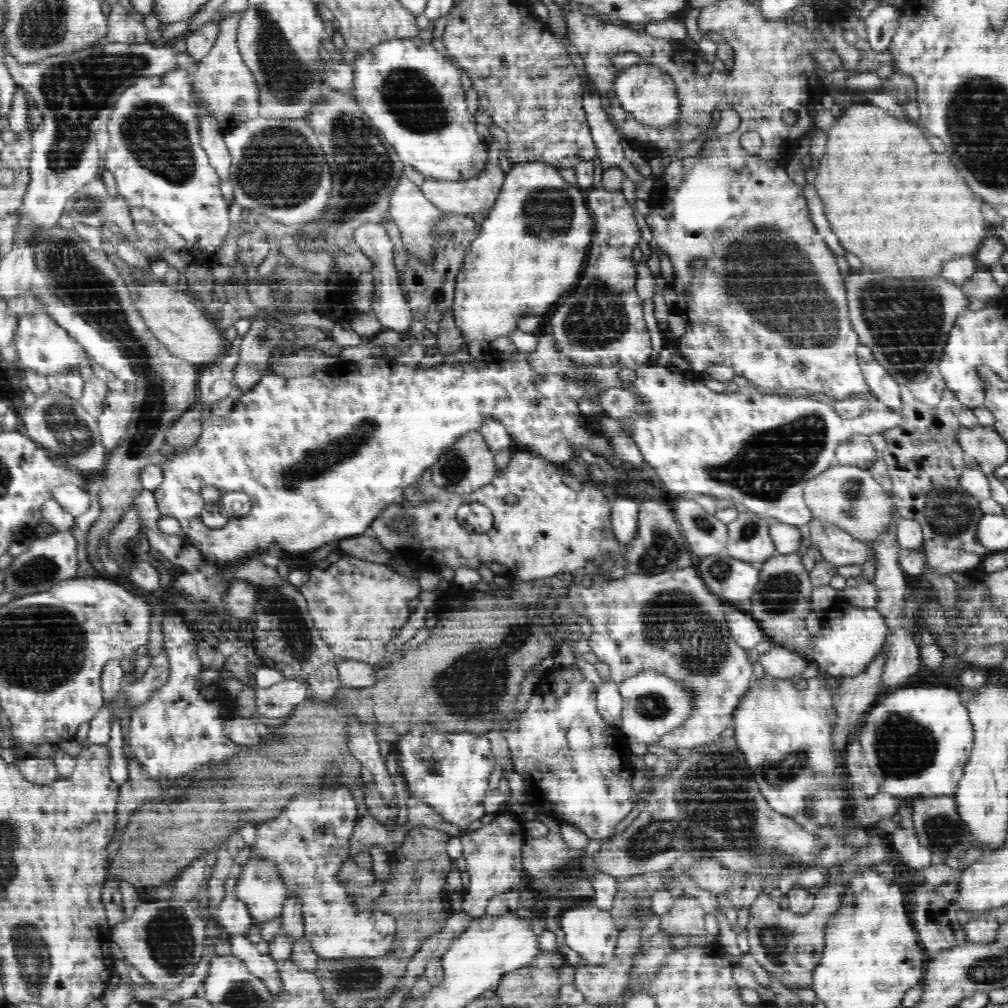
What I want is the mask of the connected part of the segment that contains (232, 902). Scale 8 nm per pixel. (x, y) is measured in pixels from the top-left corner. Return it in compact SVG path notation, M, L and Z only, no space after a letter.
M226 893L216 908L216 921L230 934L247 934L254 924L248 907L234 893Z

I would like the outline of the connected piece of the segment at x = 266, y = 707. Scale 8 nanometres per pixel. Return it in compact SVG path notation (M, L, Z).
M285 678L282 683L266 688L257 684L253 686L257 712L266 718L287 717L297 704L309 698L306 684L303 684L298 678Z

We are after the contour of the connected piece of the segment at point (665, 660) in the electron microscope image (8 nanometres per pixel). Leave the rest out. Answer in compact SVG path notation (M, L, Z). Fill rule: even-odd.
M684 568L684 570L668 571L656 576L623 574L614 582L572 586L568 598L562 598L558 602L556 612L558 614L566 614L574 610L582 612L580 617L590 622L592 630L588 636L592 648L590 652L594 652L598 661L610 667L610 679L614 682L619 684L623 679L642 672L642 666L666 666L666 670L670 670L674 678L686 678L690 686L698 686L698 694L702 694L702 698L698 698L698 714L694 714L690 722L684 722L658 740L666 749L674 750L692 749L720 737L720 734L731 726L733 714L754 683L753 664L748 660L747 650L738 646L730 636L728 622L724 618L726 616L724 606L726 602L722 602L706 588L704 580L698 576L694 568ZM674 606L690 606L698 610L692 612L670 610Z

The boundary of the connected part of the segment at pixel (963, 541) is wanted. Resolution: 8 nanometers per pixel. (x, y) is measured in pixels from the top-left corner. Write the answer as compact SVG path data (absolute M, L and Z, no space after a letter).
M946 388L943 390L941 401L935 406L927 406L926 410L912 410L913 403L904 405L899 412L901 421L898 426L883 432L888 450L884 451L884 462L887 464L887 475L891 480L889 490L895 498L897 515L902 519L915 520L922 528L924 536L925 556L930 572L938 572L949 576L952 572L970 570L980 564L990 554L977 538L978 522L984 513L980 509L980 500L974 498L969 491L961 490L960 478L964 468L964 454L957 441L961 421L959 412L964 405L958 397Z

